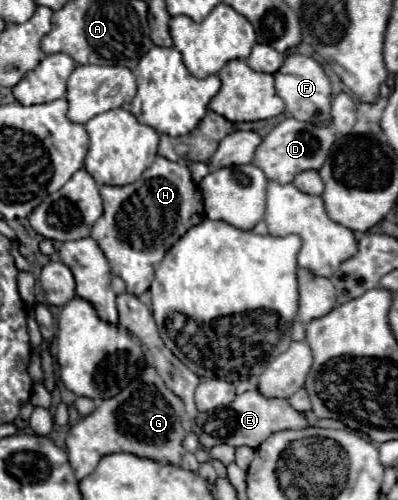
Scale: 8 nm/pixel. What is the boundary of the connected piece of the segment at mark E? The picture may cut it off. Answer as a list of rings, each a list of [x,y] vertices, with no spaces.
[[[257,390],[239,394],[229,406],[221,406],[209,412],[199,412],[195,422],[191,422],[191,432],[199,436],[199,444],[203,448],[213,448],[217,444],[229,444],[229,446],[251,446],[257,448],[265,438],[269,438],[273,432],[279,430],[299,430],[305,428],[307,420],[301,412],[293,410],[287,400],[281,398],[265,398]]]

